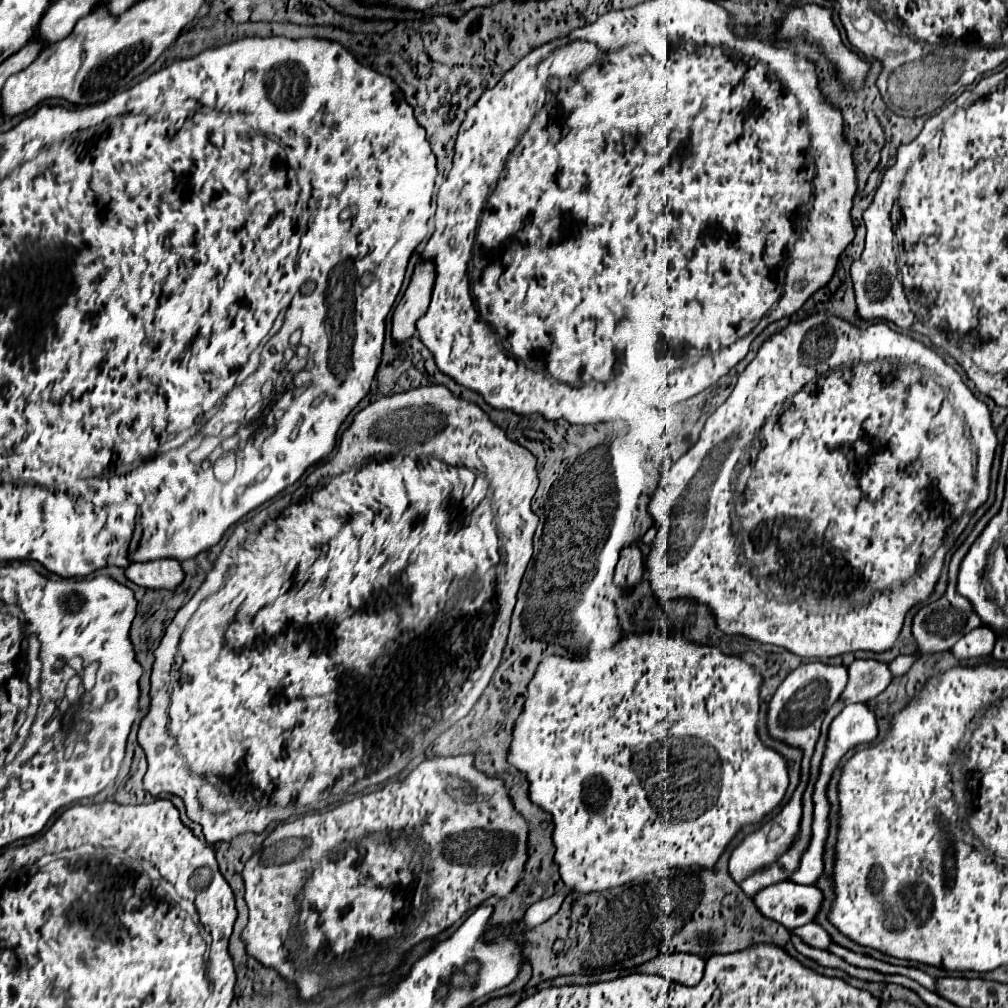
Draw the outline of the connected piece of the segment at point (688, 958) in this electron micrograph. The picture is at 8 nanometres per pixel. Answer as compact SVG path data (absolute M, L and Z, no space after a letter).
M664 954L642 966L642 974L660 974L682 986L696 986L704 976L704 960L696 954Z

